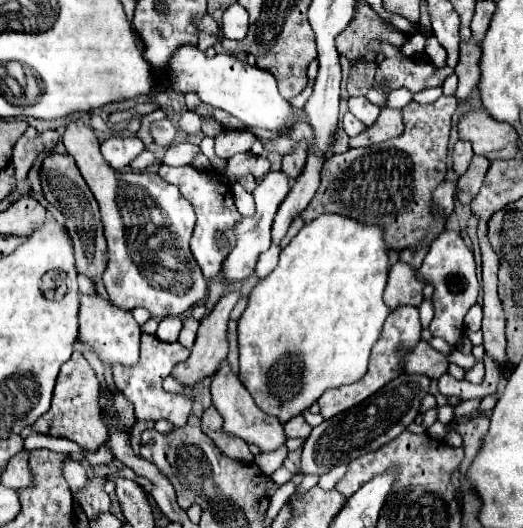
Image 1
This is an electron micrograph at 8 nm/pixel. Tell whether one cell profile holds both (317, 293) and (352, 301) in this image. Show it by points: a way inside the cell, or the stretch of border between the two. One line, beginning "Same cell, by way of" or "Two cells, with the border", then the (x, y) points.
Same cell, by way of (335, 301)

